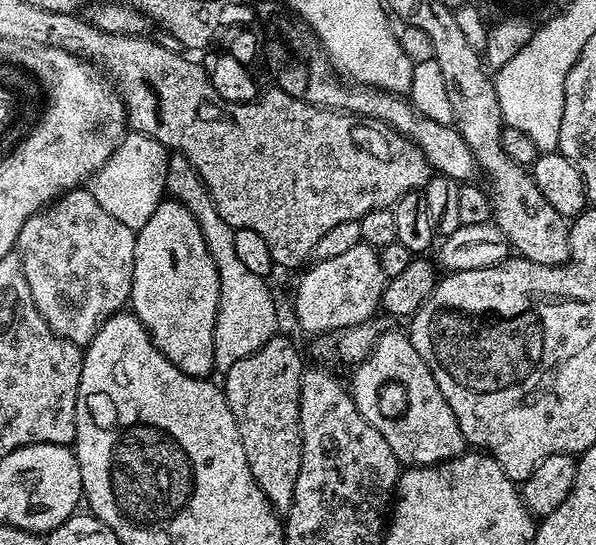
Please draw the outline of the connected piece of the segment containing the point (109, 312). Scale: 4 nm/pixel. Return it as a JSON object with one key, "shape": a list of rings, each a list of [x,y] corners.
{"shape":[[[84,186],[56,197],[47,208],[41,208],[22,226],[16,239],[22,270],[34,298],[34,306],[46,318],[50,330],[75,344],[86,346],[111,316],[116,315],[131,301],[134,278],[134,242],[136,232],[122,226],[118,218],[110,218]]]}

